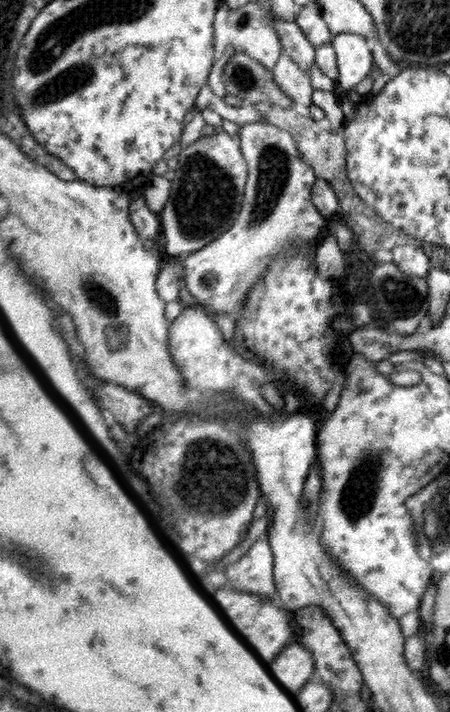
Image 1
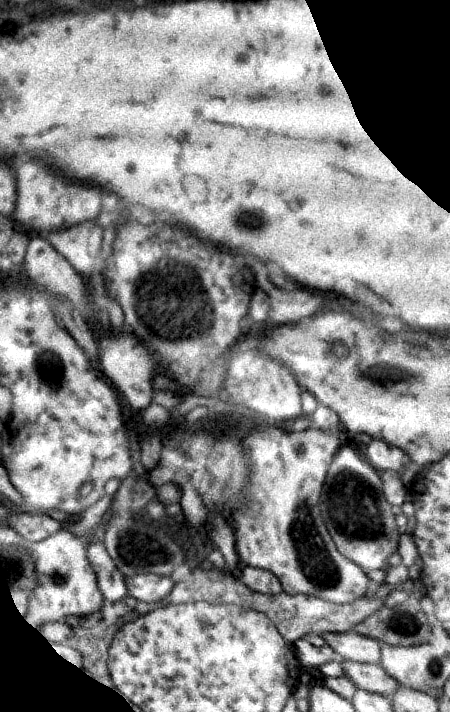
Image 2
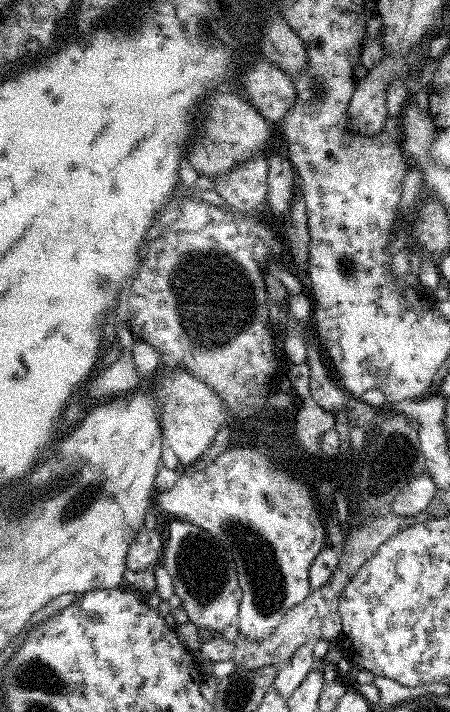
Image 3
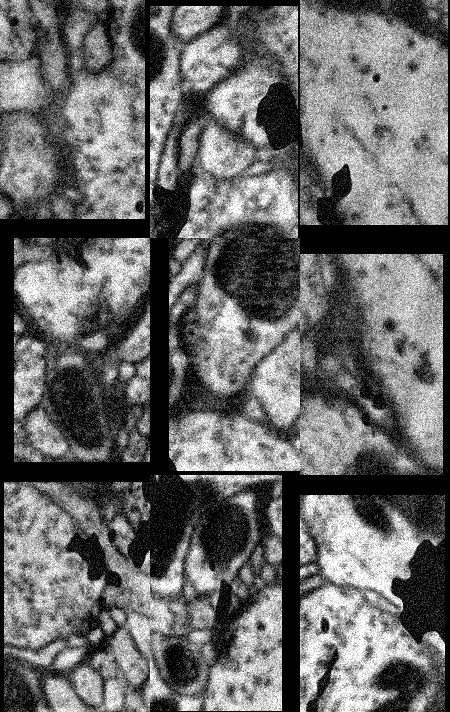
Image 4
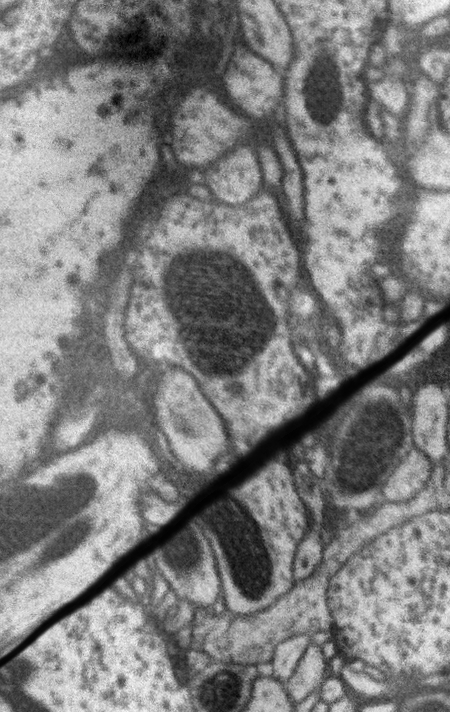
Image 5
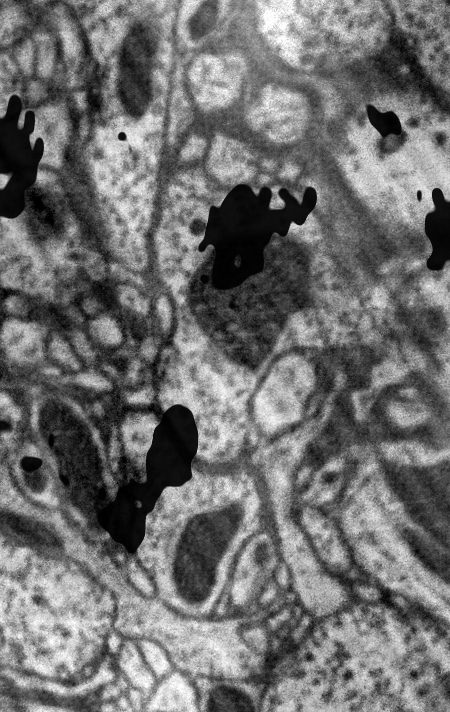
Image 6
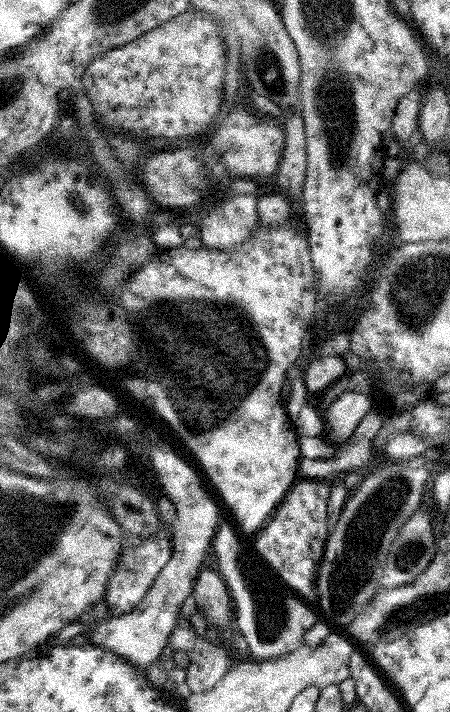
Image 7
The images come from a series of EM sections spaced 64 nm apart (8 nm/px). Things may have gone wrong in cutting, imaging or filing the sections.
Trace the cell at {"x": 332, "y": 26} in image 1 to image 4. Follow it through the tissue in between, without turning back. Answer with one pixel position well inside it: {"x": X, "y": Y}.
{"x": 62, "y": 698}

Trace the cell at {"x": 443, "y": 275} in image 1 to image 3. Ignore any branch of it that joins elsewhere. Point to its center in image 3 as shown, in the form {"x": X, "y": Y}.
{"x": 433, "y": 443}

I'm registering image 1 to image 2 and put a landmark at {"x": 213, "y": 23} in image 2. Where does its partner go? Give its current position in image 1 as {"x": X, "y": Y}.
{"x": 28, "y": 656}

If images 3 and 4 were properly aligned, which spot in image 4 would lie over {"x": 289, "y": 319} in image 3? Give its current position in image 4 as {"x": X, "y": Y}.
{"x": 186, "y": 280}

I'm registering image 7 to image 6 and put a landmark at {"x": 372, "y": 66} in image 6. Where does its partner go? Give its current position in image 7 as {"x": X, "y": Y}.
{"x": 100, "y": 125}

